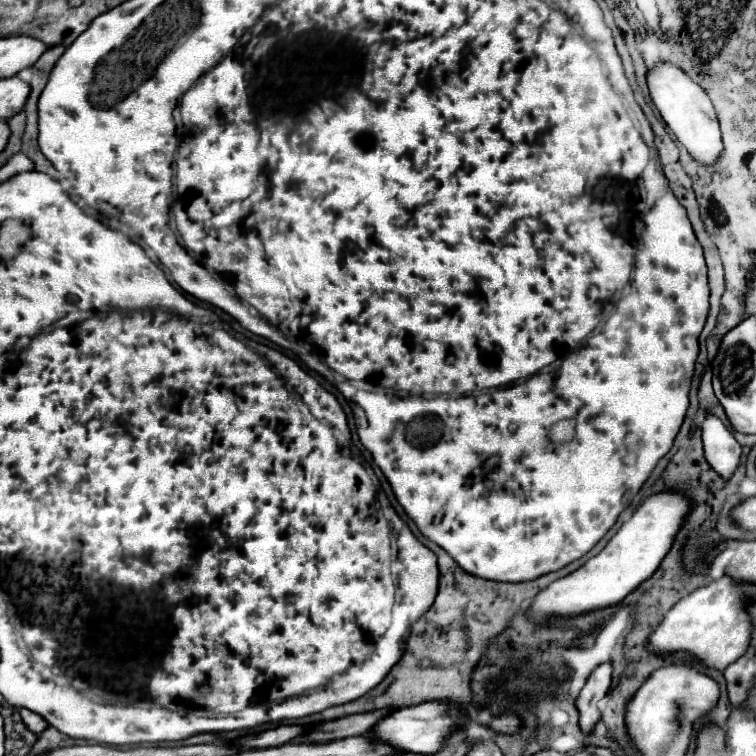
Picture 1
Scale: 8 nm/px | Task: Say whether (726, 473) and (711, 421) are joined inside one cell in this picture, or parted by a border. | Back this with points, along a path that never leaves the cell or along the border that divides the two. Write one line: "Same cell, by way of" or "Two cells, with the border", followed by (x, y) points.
Same cell, by way of (719, 447)

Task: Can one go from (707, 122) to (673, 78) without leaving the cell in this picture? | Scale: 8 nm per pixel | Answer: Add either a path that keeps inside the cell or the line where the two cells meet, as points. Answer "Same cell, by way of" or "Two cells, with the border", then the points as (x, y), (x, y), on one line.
Same cell, by way of (706, 122)

